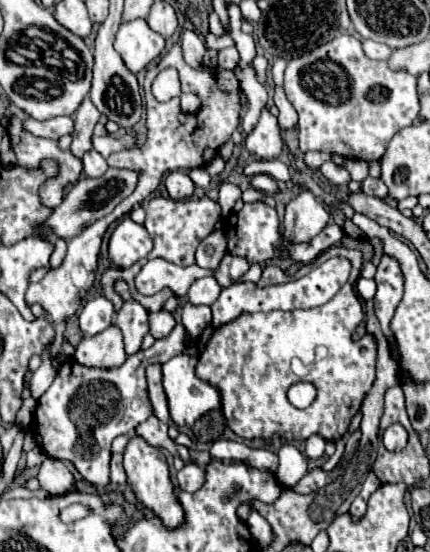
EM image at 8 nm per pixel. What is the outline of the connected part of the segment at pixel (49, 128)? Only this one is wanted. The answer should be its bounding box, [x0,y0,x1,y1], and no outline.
[24,118,74,138]

